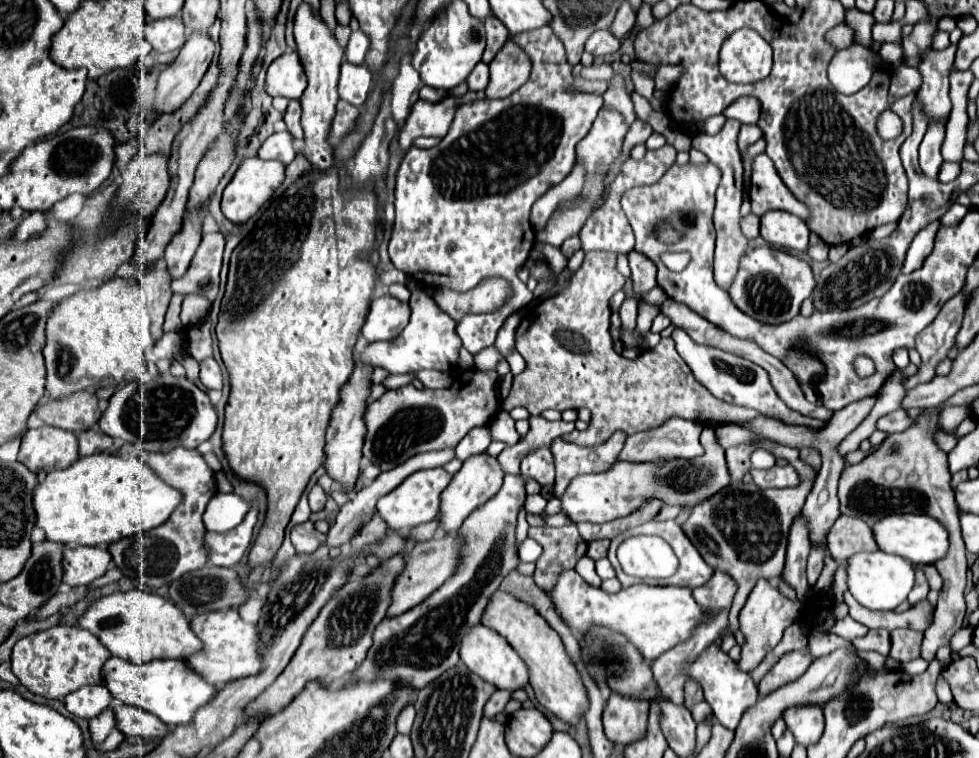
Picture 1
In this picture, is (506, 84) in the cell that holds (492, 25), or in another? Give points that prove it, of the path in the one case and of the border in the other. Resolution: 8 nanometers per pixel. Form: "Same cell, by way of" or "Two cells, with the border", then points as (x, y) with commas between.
Two cells, with the border (489, 64), (496, 57), (496, 54), (498, 54), (498, 52), (500, 52), (500, 50), (504, 47), (504, 44), (506, 44), (506, 42), (509, 39)

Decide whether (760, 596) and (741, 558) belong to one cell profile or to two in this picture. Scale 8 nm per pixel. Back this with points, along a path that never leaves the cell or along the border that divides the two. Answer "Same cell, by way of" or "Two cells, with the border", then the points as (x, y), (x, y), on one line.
Two cells, with the border (740, 629), (739, 615), (754, 586), (761, 579), (776, 581)

